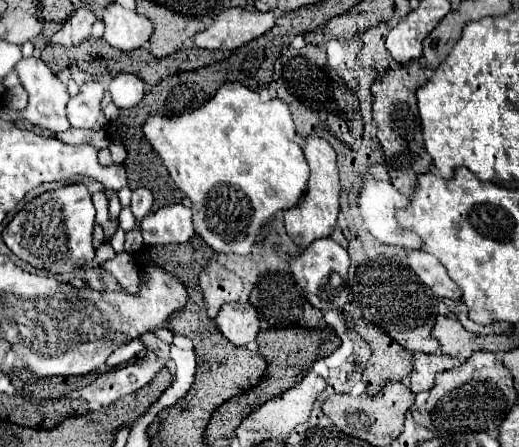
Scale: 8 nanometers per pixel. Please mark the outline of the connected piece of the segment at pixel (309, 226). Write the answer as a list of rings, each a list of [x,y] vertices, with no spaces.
[[[311,135],[305,141],[305,159],[307,165],[311,169],[311,177],[309,177],[309,189],[303,195],[301,203],[293,209],[285,211],[285,229],[289,233],[289,237],[295,241],[295,245],[299,249],[309,247],[315,239],[319,237],[329,237],[335,229],[337,223],[337,213],[339,213],[339,193],[341,193],[341,185],[339,185],[339,171],[335,165],[335,151],[331,149],[331,145],[317,137]]]

